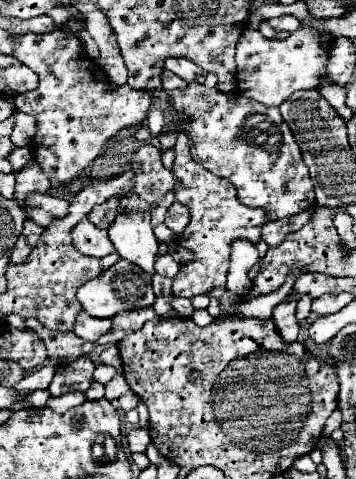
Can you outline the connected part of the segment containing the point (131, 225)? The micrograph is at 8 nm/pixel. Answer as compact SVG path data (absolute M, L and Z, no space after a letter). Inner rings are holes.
M125 194L119 202L119 214L109 226L109 238L117 250L117 254L149 274L155 274L155 254L157 254L157 238L153 234L149 204L141 200L137 194Z

